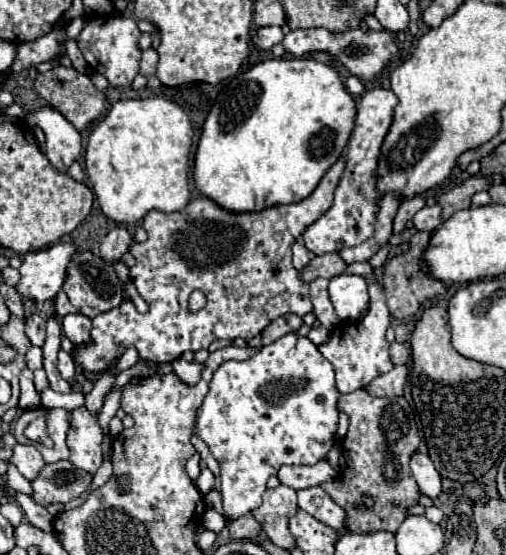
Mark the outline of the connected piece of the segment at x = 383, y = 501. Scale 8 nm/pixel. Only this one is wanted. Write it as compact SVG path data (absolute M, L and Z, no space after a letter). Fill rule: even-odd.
M356 390L340 396L338 410L350 416L350 428L342 442L346 478L340 476L342 480L332 480L330 484L321 487L338 506L346 510L348 532L396 532L402 520L408 516L408 510L416 506L422 496L410 472L410 456L420 446L420 434L412 408L404 396L374 398L364 390ZM364 494L372 496L374 500L370 508L364 504Z

